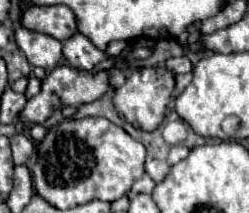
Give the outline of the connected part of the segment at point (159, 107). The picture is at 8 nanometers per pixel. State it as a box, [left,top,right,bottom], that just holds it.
[114,67,174,131]

